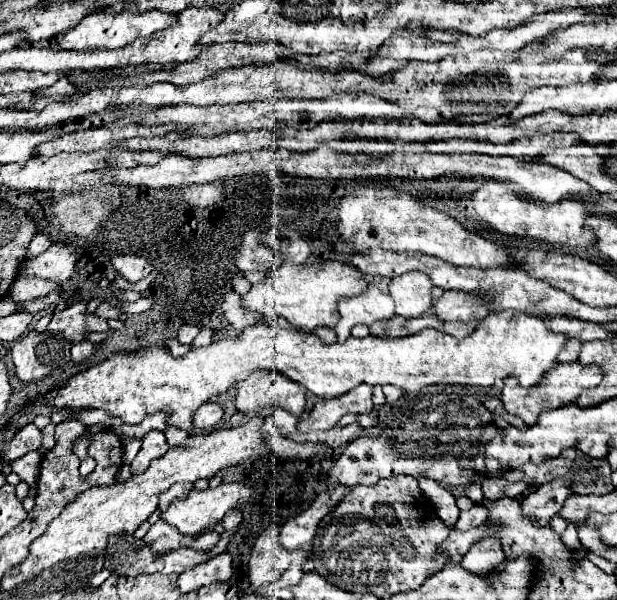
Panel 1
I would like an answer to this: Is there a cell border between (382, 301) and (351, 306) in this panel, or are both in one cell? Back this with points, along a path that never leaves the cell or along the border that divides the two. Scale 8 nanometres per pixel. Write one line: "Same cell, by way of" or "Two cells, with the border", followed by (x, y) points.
Same cell, by way of (356, 305)

